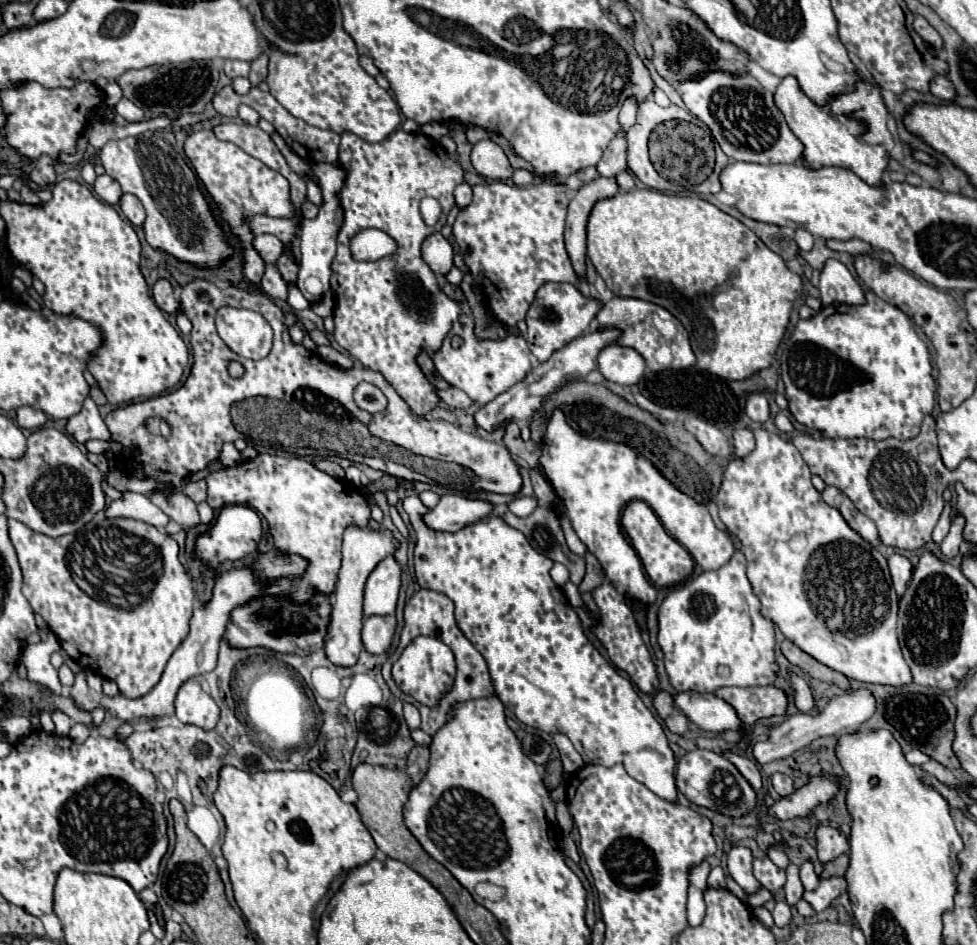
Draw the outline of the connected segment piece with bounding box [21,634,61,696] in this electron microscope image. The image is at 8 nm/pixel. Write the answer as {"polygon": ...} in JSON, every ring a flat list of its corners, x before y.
{"polygon":[[51,634,45,640,41,640,39,644,33,646,25,646,23,654,21,654,21,662,27,668,27,680,47,686,45,690,53,692,53,694,61,694,61,682,57,678,57,670,51,666,49,658,53,652,59,650,59,642,57,638]]}

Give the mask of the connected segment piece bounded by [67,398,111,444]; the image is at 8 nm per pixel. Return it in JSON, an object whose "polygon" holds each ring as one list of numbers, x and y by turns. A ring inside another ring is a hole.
{"polygon":[[87,398,81,412,77,416,71,416,67,420,67,432,79,442,79,444,85,444,87,440,99,439,109,440,111,438,111,432,107,430,101,414,99,414,99,408,97,404]]}

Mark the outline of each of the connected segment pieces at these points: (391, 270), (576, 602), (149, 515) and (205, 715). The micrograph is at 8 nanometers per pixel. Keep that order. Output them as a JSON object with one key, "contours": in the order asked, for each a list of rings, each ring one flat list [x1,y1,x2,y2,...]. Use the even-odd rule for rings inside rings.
{"contours":[[[401,128,377,144,369,144,349,132,341,134,339,164,347,176,339,192,345,220,337,236,337,256,331,268,337,286,333,288,333,338,365,368,381,372,417,416,427,416,439,406,441,398,415,358,423,350,437,352,441,348,461,308,437,286,435,274,421,258,421,244,445,226,447,214,455,204,453,190,463,184,465,172,437,140,421,132,403,132],[425,196,439,200,443,208,435,226,427,226,421,218,419,202],[365,228,387,232,397,242,397,250,377,262,355,260,349,242]],[[567,582,567,584,563,586,563,592,565,592,567,600,571,602,571,606,583,606,583,600,579,598,579,590,577,590,577,586,575,586,573,582]],[[123,492,121,500,115,500,107,506,105,516,133,518,133,520,141,520,141,522,147,522,153,526,167,526,167,522,169,522,169,516,165,516,165,512,161,508,151,504,147,496,135,494,135,492]],[[187,680,177,692,175,716,185,724,213,730,219,720,219,706,207,692,203,692,197,680]]]}

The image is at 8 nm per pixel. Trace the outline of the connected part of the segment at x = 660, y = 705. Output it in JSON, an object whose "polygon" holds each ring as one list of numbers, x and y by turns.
{"polygon":[[659,690,659,692,653,694,653,706,657,708,657,712,659,712,659,716,661,716,663,720,670,716,675,710,673,698,671,698,667,692,663,692,663,690]]}

